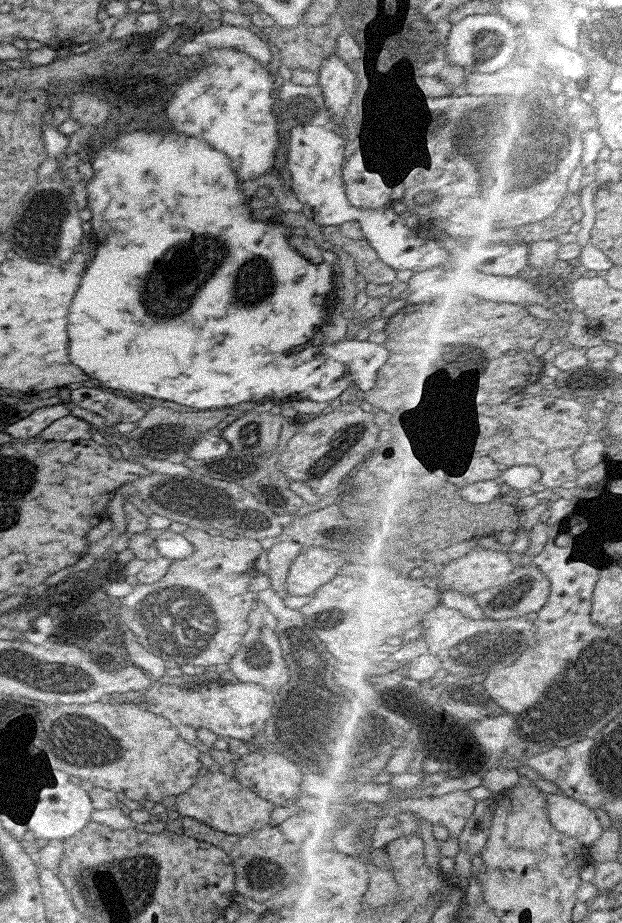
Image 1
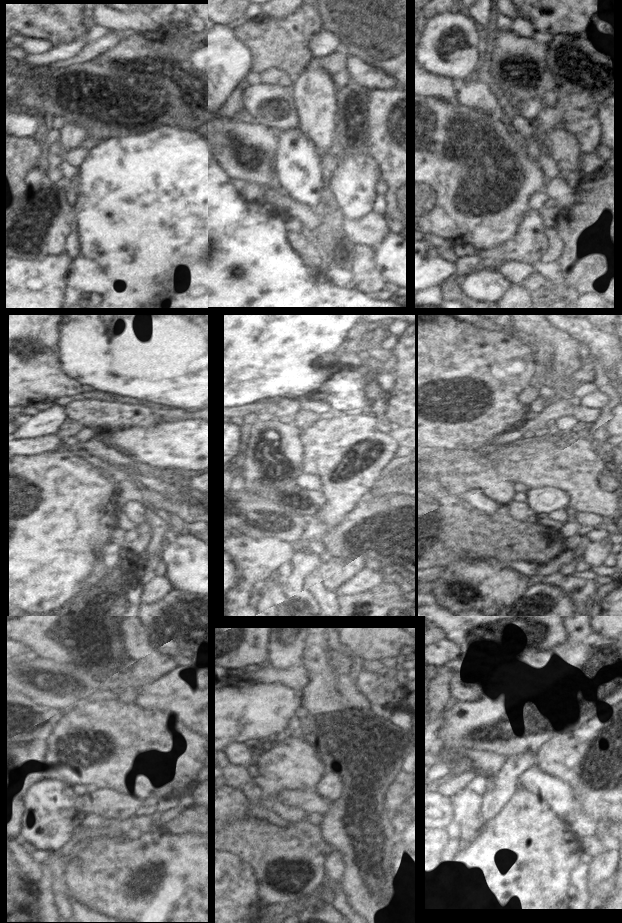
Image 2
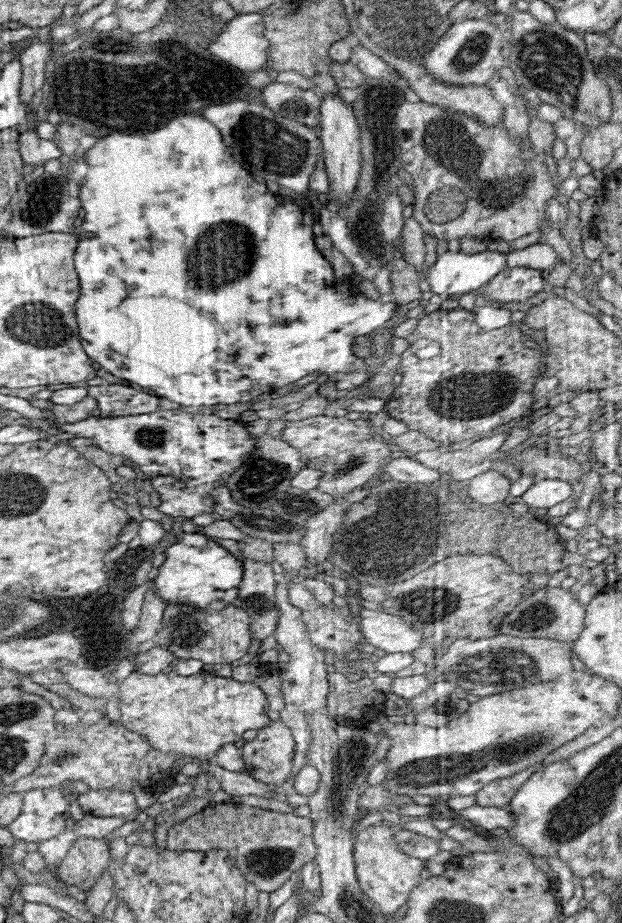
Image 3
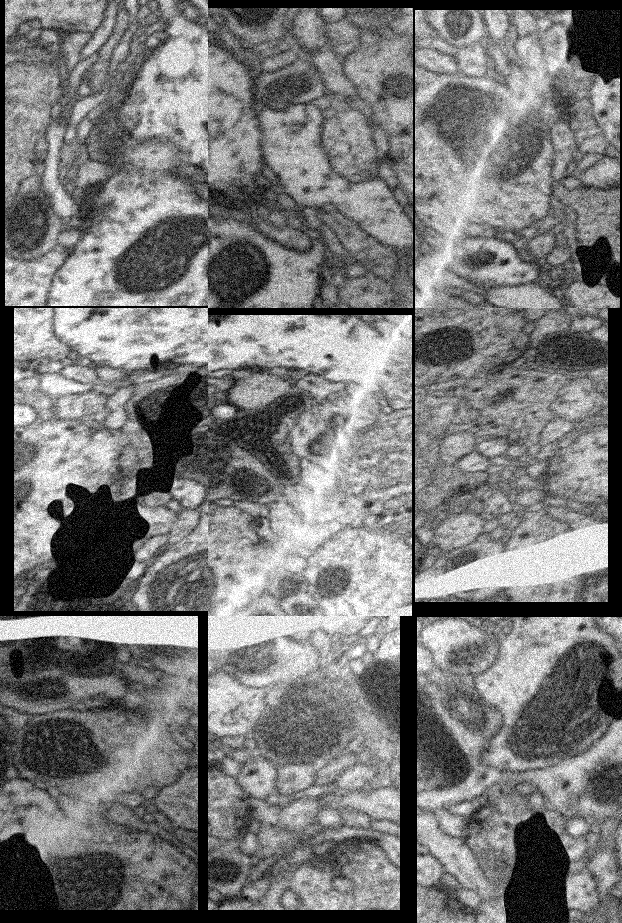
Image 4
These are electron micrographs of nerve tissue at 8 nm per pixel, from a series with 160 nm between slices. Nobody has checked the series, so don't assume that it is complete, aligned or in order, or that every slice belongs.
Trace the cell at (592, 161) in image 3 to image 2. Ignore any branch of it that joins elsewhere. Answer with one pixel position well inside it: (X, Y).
(565, 149)

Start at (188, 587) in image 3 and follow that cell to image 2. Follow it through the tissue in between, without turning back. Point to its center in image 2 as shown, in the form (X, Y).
(193, 567)

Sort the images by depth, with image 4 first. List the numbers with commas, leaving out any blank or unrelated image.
4, 1, 2, 3

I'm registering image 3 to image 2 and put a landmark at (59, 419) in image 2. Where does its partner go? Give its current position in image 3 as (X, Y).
(69, 402)

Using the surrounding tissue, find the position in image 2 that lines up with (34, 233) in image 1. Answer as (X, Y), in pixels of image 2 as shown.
(20, 234)

